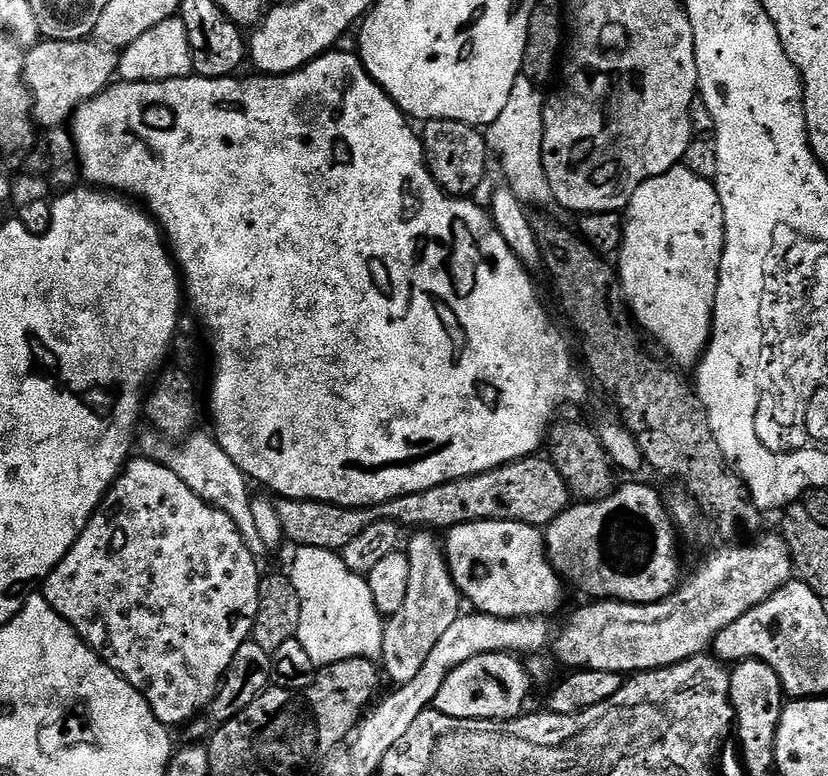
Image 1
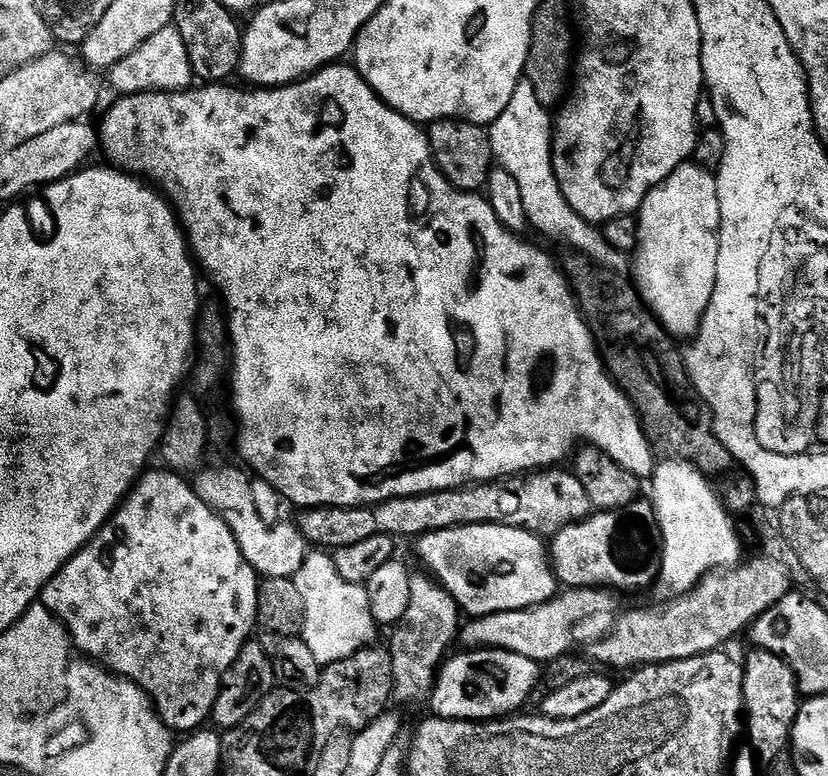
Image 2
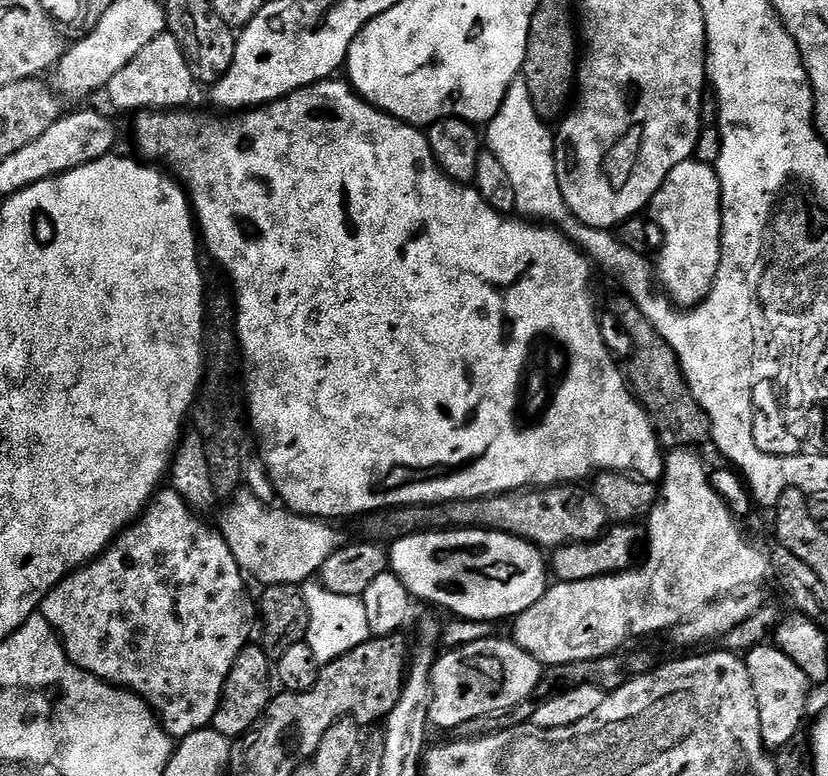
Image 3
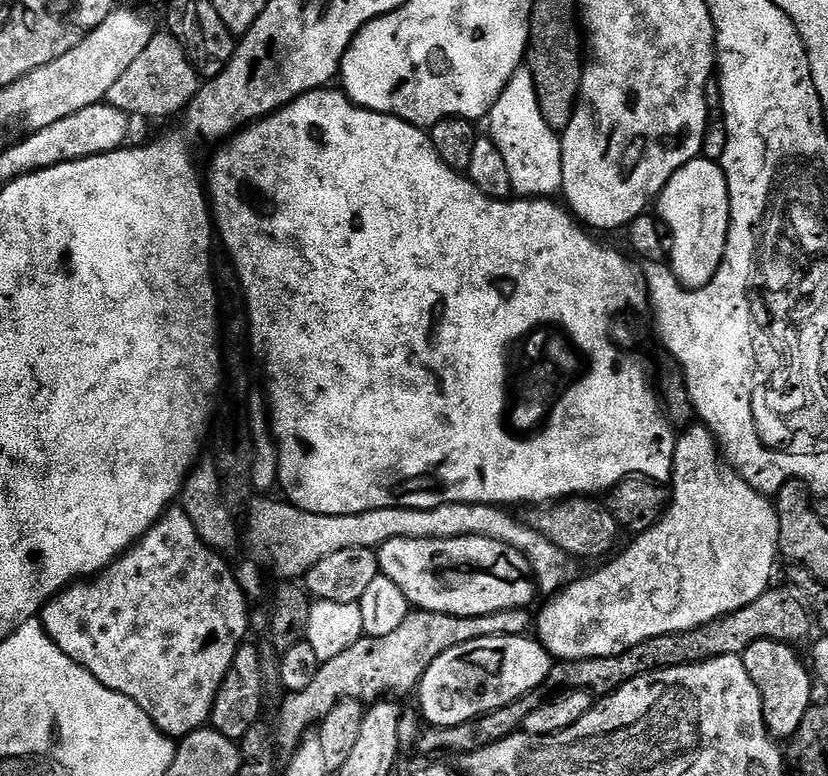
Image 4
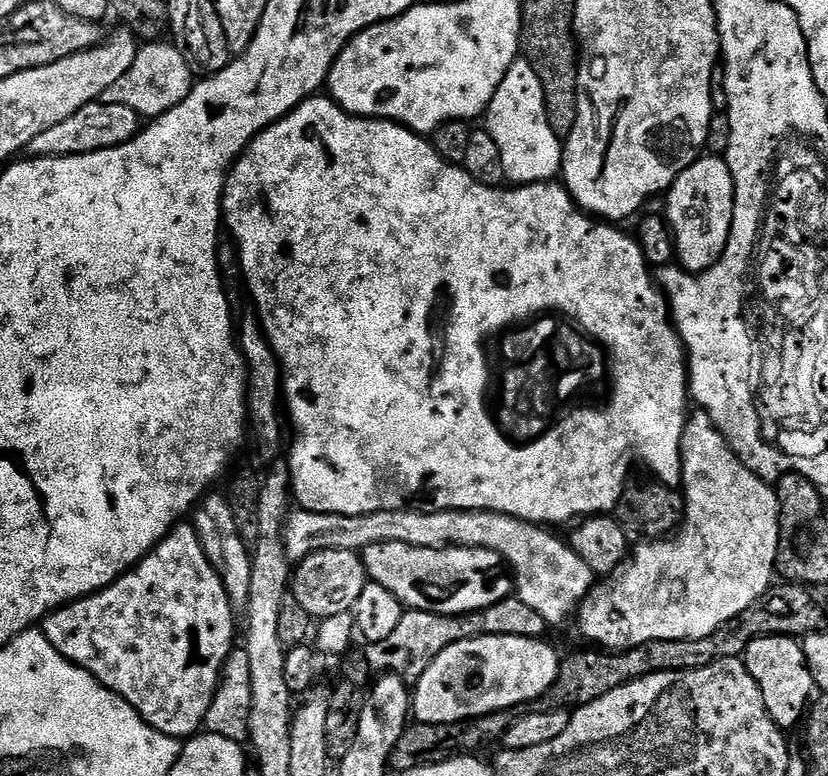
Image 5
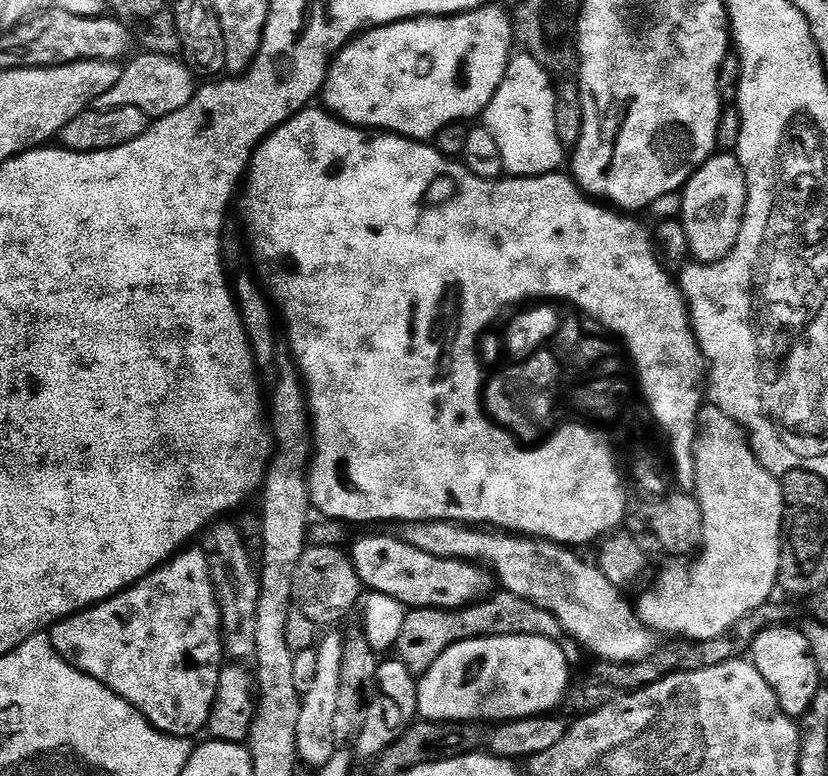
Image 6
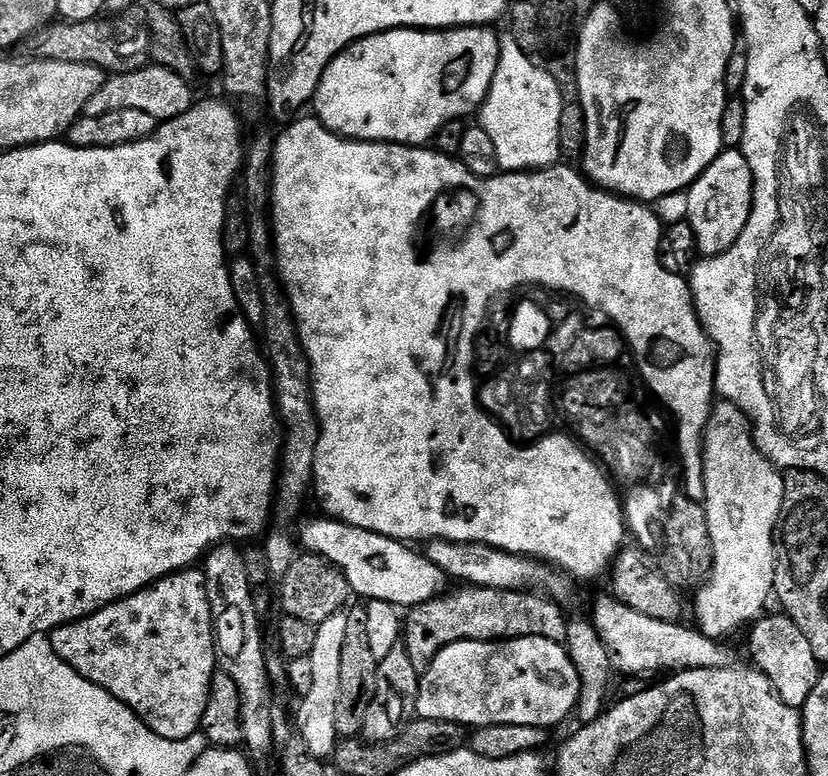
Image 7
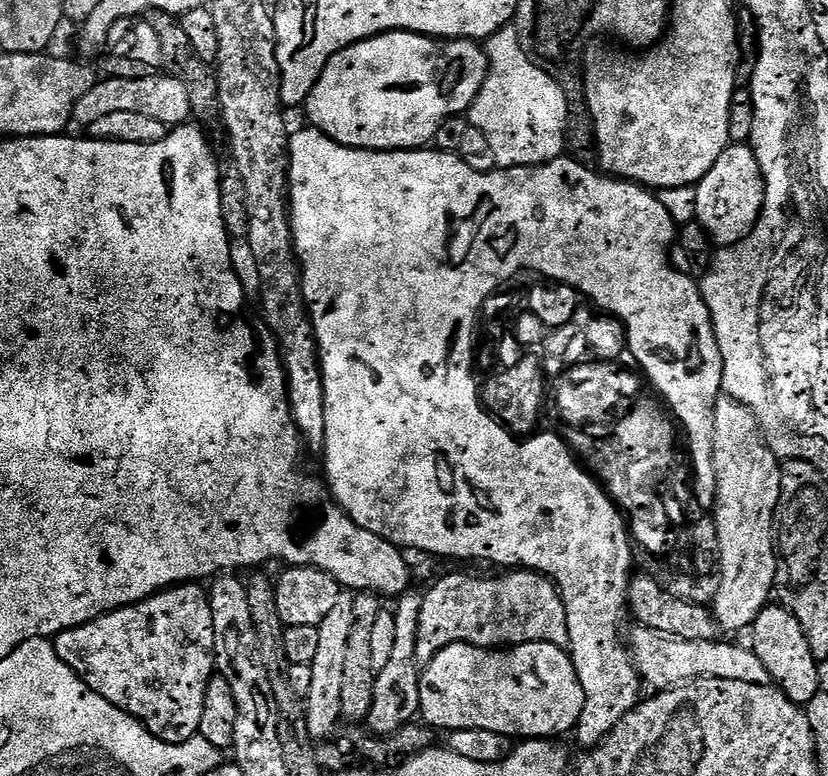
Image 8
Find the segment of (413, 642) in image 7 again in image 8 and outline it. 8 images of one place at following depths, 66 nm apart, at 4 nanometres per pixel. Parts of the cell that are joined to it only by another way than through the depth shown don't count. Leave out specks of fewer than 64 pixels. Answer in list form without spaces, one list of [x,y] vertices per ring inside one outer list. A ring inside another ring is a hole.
[[[531,570],[505,573],[505,576],[471,576],[468,572],[452,572],[423,593],[414,646],[417,665],[426,666],[451,644],[503,650],[514,644],[542,642],[567,649],[570,630],[566,626],[566,606],[556,585]]]

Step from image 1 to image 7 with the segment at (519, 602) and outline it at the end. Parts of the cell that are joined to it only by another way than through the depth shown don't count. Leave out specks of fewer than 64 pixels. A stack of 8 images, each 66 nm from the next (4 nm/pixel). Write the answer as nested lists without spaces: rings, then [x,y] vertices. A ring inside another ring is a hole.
[[[323,518],[312,520],[298,535],[298,544],[305,553],[329,560],[346,578],[349,589],[365,601],[390,602],[401,610],[411,610],[417,604],[433,600],[445,591],[446,577],[438,566],[428,560],[427,555],[415,556],[407,543],[392,540],[370,530],[343,524],[340,520]]]

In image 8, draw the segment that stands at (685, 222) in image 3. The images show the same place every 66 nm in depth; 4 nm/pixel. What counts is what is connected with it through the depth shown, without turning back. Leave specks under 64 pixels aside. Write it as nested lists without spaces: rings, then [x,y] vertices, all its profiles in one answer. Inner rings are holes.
[[[729,143],[724,153],[710,166],[699,184],[695,185],[695,223],[704,229],[713,245],[731,249],[749,235],[760,217],[764,204],[764,173],[756,162],[756,155],[747,143]]]

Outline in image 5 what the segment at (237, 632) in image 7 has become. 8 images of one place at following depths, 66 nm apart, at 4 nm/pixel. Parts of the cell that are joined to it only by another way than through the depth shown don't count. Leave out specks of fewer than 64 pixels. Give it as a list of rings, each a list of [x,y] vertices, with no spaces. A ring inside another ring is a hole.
[[[213,490],[196,505],[190,516],[190,523],[198,534],[198,542],[202,542],[202,550],[214,566],[218,578],[222,578],[222,586],[230,598],[233,609],[247,609],[250,598],[250,570],[252,569],[252,553],[242,542],[242,534],[238,534],[238,522],[234,522],[234,510],[230,506],[227,495]]]

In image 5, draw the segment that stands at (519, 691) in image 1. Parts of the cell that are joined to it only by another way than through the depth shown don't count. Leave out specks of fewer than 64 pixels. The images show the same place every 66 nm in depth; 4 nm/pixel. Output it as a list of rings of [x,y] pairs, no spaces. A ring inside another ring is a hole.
[[[475,636],[472,640],[463,640],[451,644],[434,662],[430,662],[430,670],[422,674],[422,678],[414,686],[412,692],[412,712],[421,724],[449,724],[459,720],[469,720],[485,716],[491,712],[506,712],[519,709],[519,704],[531,705],[558,678],[561,653],[556,653],[543,639],[531,640],[521,636]]]

